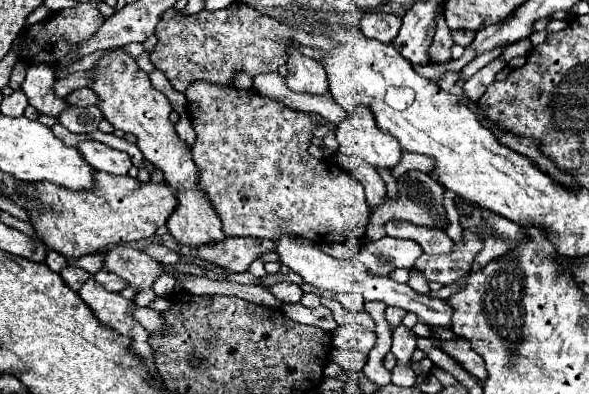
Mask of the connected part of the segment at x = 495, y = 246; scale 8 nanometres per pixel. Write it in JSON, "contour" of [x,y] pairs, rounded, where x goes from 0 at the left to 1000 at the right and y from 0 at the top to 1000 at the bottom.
{"contour":[[[803,528],[800,553],[789,553],[786,538],[779,538],[783,569],[789,579],[803,579],[820,604],[820,635],[803,660],[803,685],[820,680],[827,665],[864,645],[885,609],[885,574],[857,558],[854,548],[844,548],[820,528]]]}

